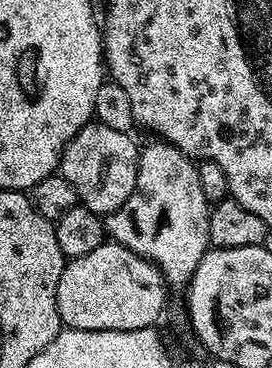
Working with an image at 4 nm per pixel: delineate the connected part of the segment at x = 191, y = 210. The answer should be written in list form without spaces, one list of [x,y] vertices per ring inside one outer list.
[[[152,140],[140,151],[138,160],[138,180],[134,184],[134,192],[122,208],[107,215],[106,234],[111,241],[130,248],[138,256],[152,263],[160,272],[169,287],[187,287],[191,282],[202,256],[210,248],[208,233],[210,232],[210,204],[202,193],[202,184],[198,180],[198,165],[178,148],[174,148],[169,142]]]

